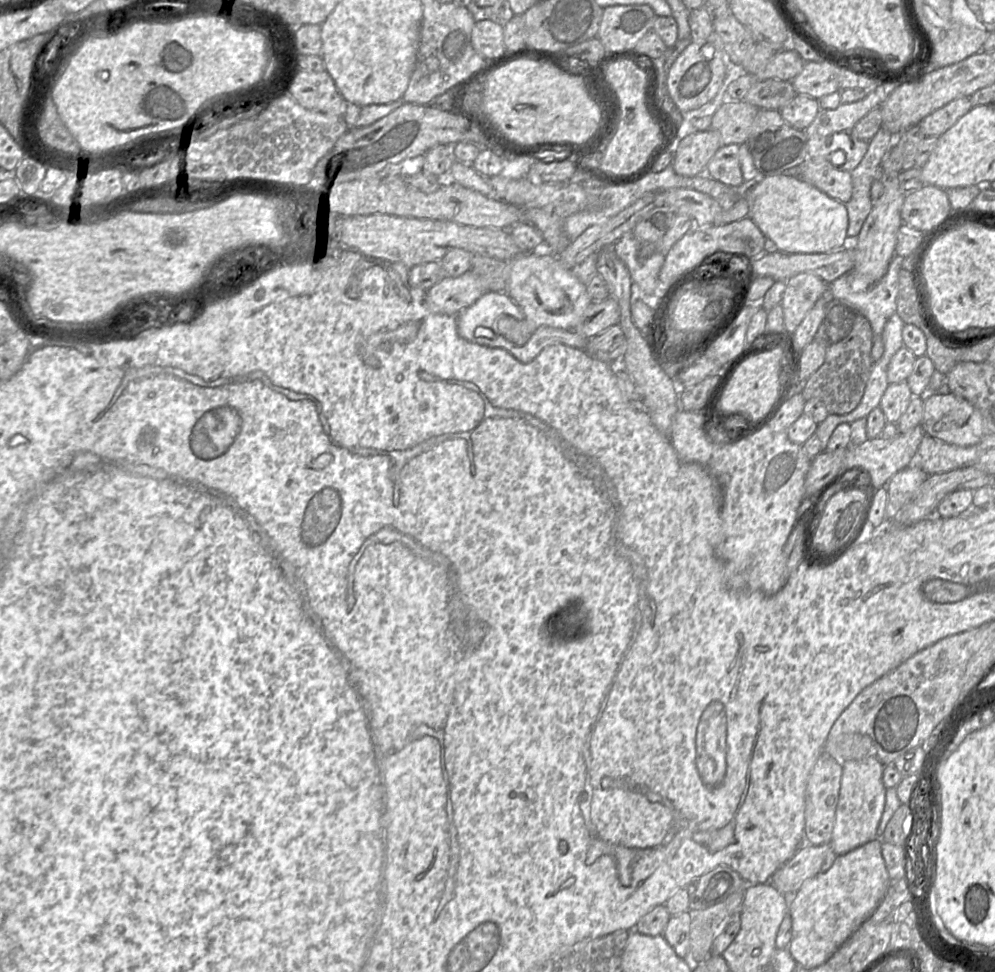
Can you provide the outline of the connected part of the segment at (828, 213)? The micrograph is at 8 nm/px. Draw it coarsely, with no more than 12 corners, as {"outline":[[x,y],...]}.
{"outline":[[781,174],[745,186],[749,217],[785,253],[849,244],[845,204]]}

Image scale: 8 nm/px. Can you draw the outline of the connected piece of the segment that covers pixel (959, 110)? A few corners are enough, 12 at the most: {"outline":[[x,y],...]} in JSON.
{"outline":[[969,97],[935,110],[917,125],[939,137],[970,111]]}

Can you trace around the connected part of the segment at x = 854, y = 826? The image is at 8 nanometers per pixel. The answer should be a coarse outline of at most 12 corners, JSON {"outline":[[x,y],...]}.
{"outline":[[877,756],[843,763],[830,842],[837,856],[877,838]]}

